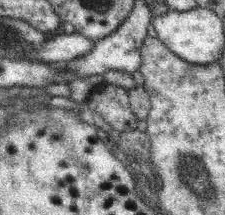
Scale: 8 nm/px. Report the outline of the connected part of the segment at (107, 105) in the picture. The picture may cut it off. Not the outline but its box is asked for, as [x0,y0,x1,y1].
[84,82,138,133]

